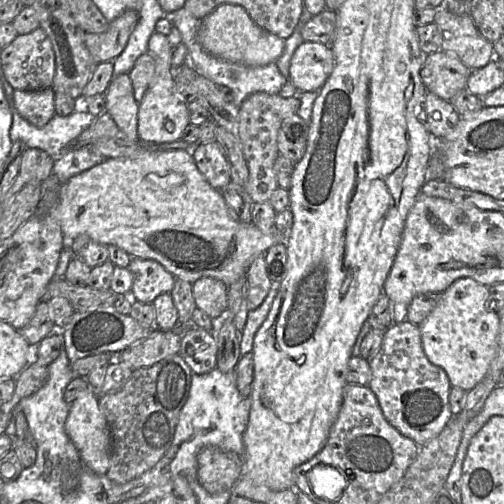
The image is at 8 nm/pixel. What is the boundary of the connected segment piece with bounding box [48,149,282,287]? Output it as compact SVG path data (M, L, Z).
M184 149L146 150L142 153L134 153L129 156L106 159L102 163L71 177L67 182L61 184L58 198L48 212L59 223L66 240L71 241L79 235L86 235L99 244L118 246L131 257L157 261L175 278L188 281L191 284L199 278L211 277L222 281L228 287L240 277L246 276L248 266L256 256L265 254L271 246L282 241L281 236L277 232L264 233L252 222L242 223L234 220L228 212L220 191L211 187L200 173L192 157L191 150Z

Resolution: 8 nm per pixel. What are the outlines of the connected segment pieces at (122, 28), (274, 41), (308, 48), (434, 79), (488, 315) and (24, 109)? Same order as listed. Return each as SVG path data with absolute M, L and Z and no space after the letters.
M126 10L109 23L105 32L84 33L84 43L96 63L114 61L127 45L128 39L139 21L139 13Z
M228 3L216 7L202 19L198 41L212 55L249 66L275 63L285 47L284 39L259 27L242 6Z
M302 42L295 50L289 67L289 81L299 92L320 90L334 68L329 45Z
M439 50L427 55L420 76L427 91L450 101L466 89L472 72L453 52Z
M460 278L443 293L428 317L419 324L422 346L431 363L446 372L452 386L468 392L485 376L497 353L498 313L488 307L488 287L472 278Z
M53 89L14 90L13 102L16 110L30 124L45 126L55 115L55 93Z

